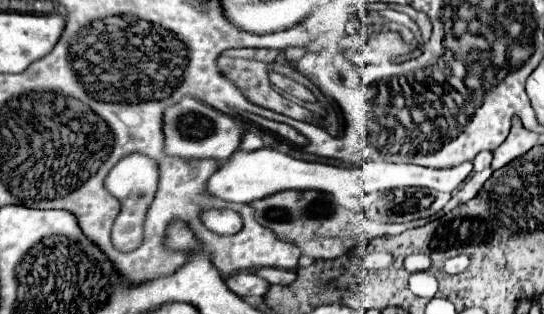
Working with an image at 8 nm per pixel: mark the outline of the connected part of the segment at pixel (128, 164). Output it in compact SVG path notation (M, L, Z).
M129 154L121 158L107 174L105 188L121 200L123 208L149 206L157 190L157 162L145 154Z

